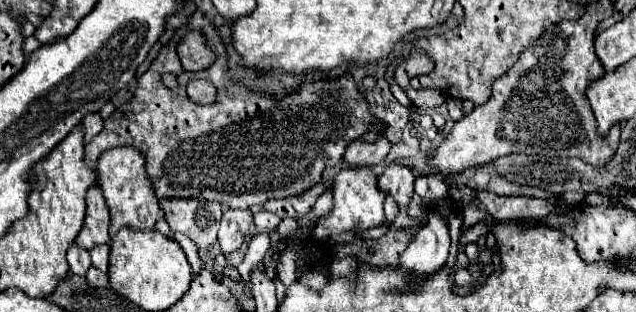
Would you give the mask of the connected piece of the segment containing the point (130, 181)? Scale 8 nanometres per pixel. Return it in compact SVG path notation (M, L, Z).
M120 146L104 150L98 158L98 186L110 210L110 236L114 236L122 226L152 230L156 220L164 218L156 194L152 192L152 180L148 180L144 168L144 154L138 148Z

